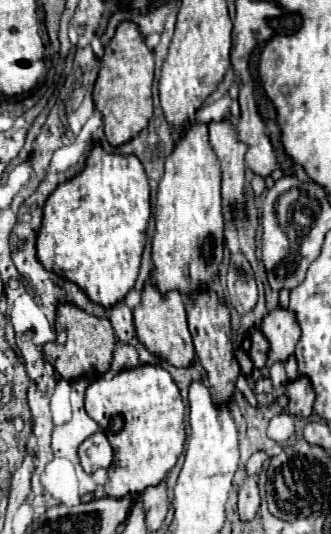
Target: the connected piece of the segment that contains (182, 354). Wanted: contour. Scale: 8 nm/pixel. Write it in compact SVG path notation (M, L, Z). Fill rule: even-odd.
M148 281L142 291L142 307L134 309L134 323L136 323L138 339L152 355L162 357L166 363L174 367L190 367L196 361L192 337L186 323L184 299L178 291L172 291L172 295L160 295L156 287L152 287L152 283Z

